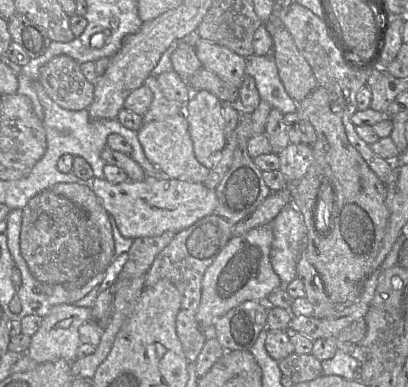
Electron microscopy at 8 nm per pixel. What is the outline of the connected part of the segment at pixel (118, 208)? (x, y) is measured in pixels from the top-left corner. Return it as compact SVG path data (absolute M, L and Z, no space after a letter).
M93 177L92 180L94 187L91 189L109 215L114 217L121 234L130 239L159 236L166 231L179 232L210 215L217 206L215 189L209 189L203 183L154 177L117 184L105 178Z

